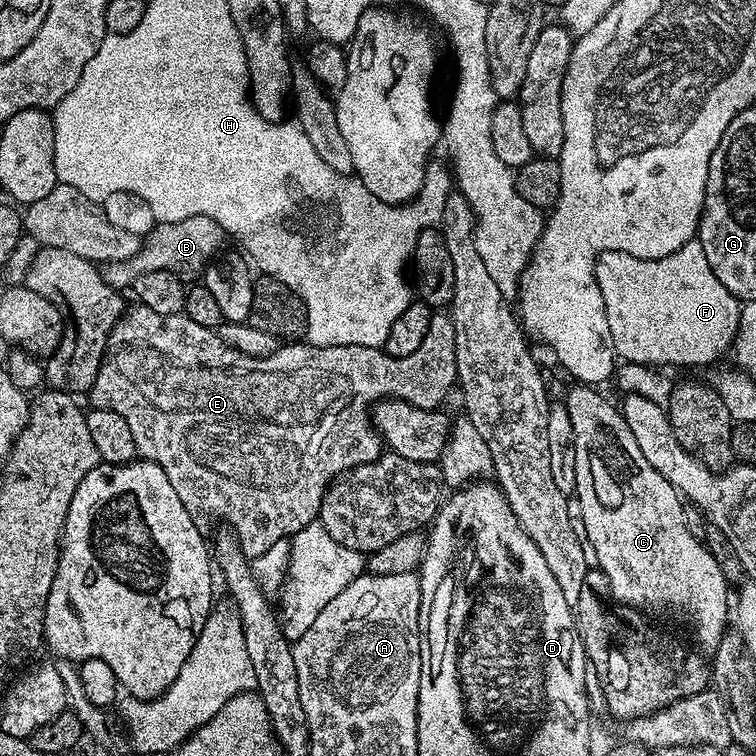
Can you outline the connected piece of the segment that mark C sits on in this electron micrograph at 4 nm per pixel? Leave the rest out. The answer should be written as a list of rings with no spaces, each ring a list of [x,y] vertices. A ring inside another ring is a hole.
[[[579,382],[573,383],[571,385],[573,388],[569,390],[568,397],[562,400],[562,403],[565,408],[567,408],[568,413],[570,414],[570,422],[574,425],[574,474],[576,475],[576,497],[578,498],[578,502],[582,506],[582,522],[584,523],[584,535],[590,538],[590,546],[594,546],[594,554],[596,555],[595,567],[599,568],[600,571],[606,574],[606,578],[608,579],[608,585],[610,586],[610,590],[612,591],[611,599],[618,604],[627,604],[630,608],[638,608],[643,610],[645,613],[653,614],[652,612],[661,612],[664,616],[673,616],[674,619],[677,620],[678,623],[681,624],[684,628],[689,628],[690,631],[696,635],[695,643],[698,645],[699,651],[704,654],[711,654],[718,650],[718,642],[722,640],[725,632],[729,631],[730,628],[730,596],[728,600],[728,591],[730,591],[730,585],[728,583],[727,578],[723,576],[722,568],[715,562],[714,555],[710,554],[710,550],[704,544],[703,540],[699,540],[698,538],[694,538],[694,534],[690,534],[690,530],[686,530],[686,521],[682,518],[682,510],[684,509],[685,501],[682,499],[679,492],[676,491],[676,487],[670,483],[669,480],[666,479],[662,474],[658,472],[654,468],[654,466],[650,466],[646,458],[642,456],[642,452],[638,448],[638,443],[634,440],[634,435],[630,432],[630,427],[627,425],[626,418],[623,416],[621,409],[617,407],[616,404],[612,405],[610,401],[607,400],[606,397],[603,396],[603,391],[597,390],[595,387],[589,386],[587,384],[581,384]]]

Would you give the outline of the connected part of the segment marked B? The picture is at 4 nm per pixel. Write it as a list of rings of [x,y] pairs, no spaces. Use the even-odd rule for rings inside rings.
[[[195,216],[182,218],[182,222],[157,223],[143,241],[138,254],[134,254],[134,258],[126,258],[126,262],[110,262],[106,265],[102,272],[104,281],[111,288],[128,290],[142,274],[150,274],[154,270],[166,270],[185,282],[195,281],[203,277],[205,269],[220,252],[218,250],[223,246],[224,240],[226,241],[226,233],[222,226],[218,226],[218,222],[214,222],[214,218]]]

